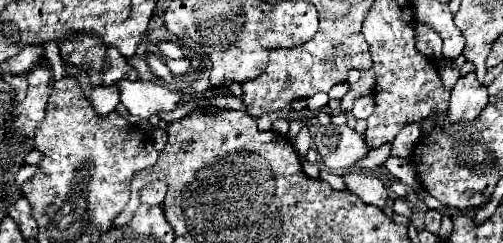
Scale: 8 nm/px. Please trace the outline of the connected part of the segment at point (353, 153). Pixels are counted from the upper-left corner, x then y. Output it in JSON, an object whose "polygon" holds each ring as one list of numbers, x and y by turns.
{"polygon":[[346,124,316,126,312,138,314,138,316,152,322,156,322,162,330,170,352,168,358,160,362,160,370,152,364,134,352,130]]}

